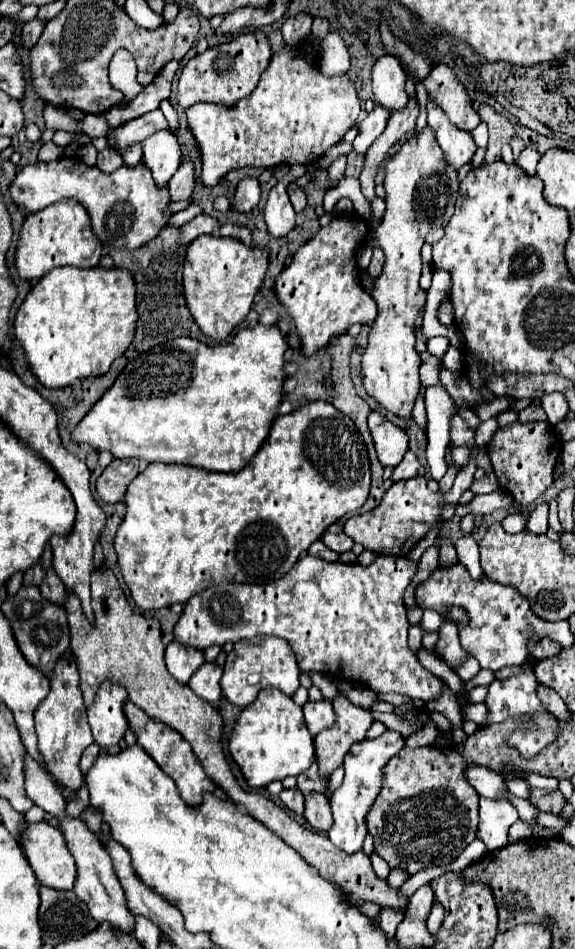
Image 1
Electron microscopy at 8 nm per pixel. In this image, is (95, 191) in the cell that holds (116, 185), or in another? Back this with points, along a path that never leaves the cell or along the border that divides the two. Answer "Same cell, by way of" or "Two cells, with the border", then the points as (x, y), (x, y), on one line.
Same cell, by way of (103, 183)

